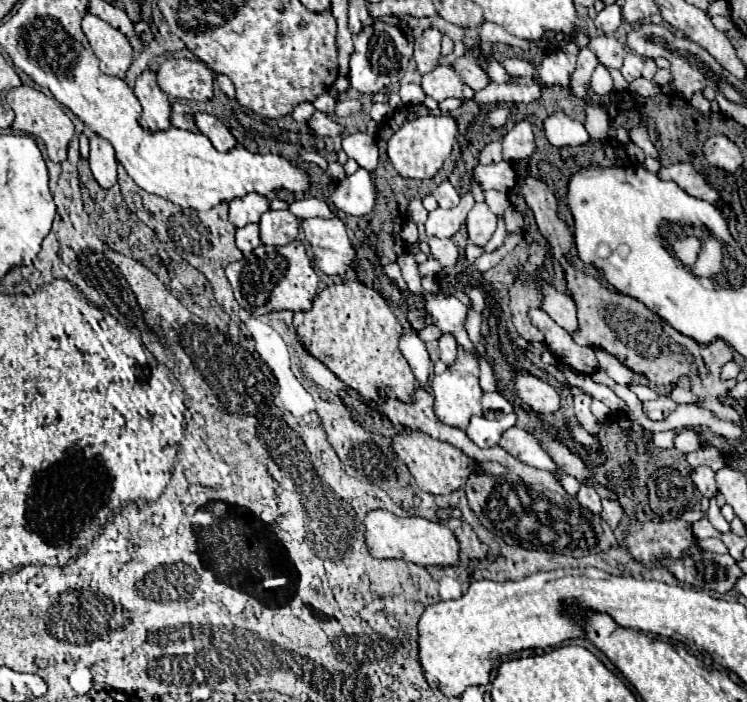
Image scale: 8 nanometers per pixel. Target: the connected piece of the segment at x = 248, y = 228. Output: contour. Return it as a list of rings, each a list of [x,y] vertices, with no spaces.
[[[246,224],[244,228],[236,230],[236,246],[248,254],[260,244],[260,234],[258,234],[258,224]]]

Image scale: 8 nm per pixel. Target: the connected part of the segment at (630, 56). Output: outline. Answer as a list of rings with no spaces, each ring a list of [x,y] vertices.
[[[628,52],[626,58],[624,58],[624,66],[622,66],[620,72],[624,74],[624,78],[628,82],[632,82],[632,80],[636,80],[636,78],[642,76],[642,68],[644,68],[644,58],[638,56],[638,54],[634,54],[634,52]]]

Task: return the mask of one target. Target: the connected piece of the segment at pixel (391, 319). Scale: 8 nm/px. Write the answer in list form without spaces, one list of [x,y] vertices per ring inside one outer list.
[[[356,280],[334,282],[318,292],[314,306],[308,312],[294,314],[294,328],[304,340],[306,350],[364,400],[374,400],[376,394],[386,394],[410,402],[414,374],[398,350],[402,326],[376,290],[366,288]]]

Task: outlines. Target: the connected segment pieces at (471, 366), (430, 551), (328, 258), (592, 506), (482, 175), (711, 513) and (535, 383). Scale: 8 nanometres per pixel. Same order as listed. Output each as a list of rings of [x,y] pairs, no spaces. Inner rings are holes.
[[[458,348],[456,364],[440,376],[432,378],[430,386],[432,386],[432,394],[434,394],[434,410],[436,410],[436,416],[440,418],[440,422],[454,426],[454,428],[460,428],[460,430],[466,430],[470,418],[482,414],[482,406],[480,406],[482,390],[478,384],[478,374],[480,374],[480,370],[478,370],[476,358]]]
[[[370,510],[364,518],[364,538],[368,552],[374,558],[398,558],[410,560],[420,566],[454,566],[458,564],[458,542],[442,522],[430,522],[426,518],[406,516],[400,518],[388,510]]]
[[[308,218],[302,222],[314,262],[326,276],[344,276],[352,268],[356,252],[340,218]]]
[[[580,486],[580,492],[578,492],[576,500],[578,500],[584,508],[588,508],[590,512],[596,512],[596,514],[600,514],[600,512],[602,512],[600,496],[598,496],[598,494],[596,494],[596,490],[594,490],[594,488],[590,488],[590,486]]]
[[[502,161],[492,166],[476,164],[472,168],[472,182],[478,182],[478,186],[485,190],[497,190],[507,193],[516,184],[516,176],[510,162]]]
[[[712,498],[712,500],[710,500],[710,508],[708,508],[706,516],[708,516],[708,520],[712,522],[712,526],[714,526],[716,530],[720,530],[722,534],[730,532],[730,524],[728,524],[728,522],[724,520],[724,516],[720,514],[720,506],[716,504],[716,498]]]
[[[514,368],[514,390],[534,412],[554,414],[560,408],[560,396],[556,390],[546,380],[540,380],[530,372]]]

